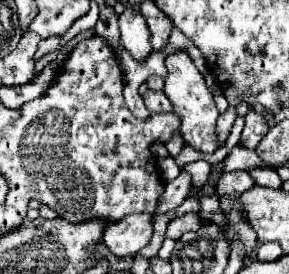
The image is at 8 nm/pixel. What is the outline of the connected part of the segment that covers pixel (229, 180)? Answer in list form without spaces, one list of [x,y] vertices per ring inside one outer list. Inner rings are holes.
[[[232,171],[232,173],[220,177],[220,181],[216,185],[216,195],[218,197],[240,195],[240,193],[248,191],[250,187],[254,187],[254,181],[248,171]]]

